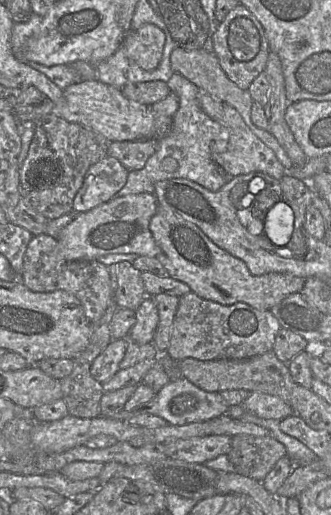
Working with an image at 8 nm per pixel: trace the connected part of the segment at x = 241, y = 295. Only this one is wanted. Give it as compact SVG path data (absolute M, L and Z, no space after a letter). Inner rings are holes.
M158 206L149 229L159 247L158 260L168 275L186 283L199 297L222 305L244 302L259 310L270 310L292 293L300 292L305 279L285 273L251 274L241 259L217 246L197 225Z

